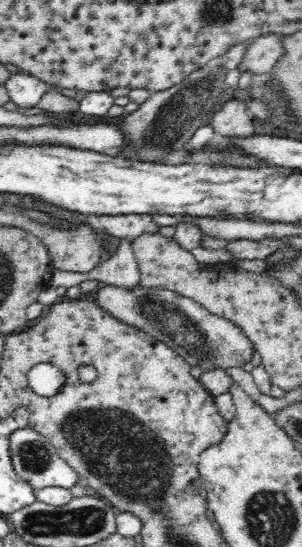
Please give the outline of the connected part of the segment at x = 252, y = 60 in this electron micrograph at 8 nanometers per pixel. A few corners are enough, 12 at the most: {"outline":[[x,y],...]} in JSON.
{"outline":[[269,33],[251,40],[242,73],[267,73],[283,55],[282,36]]}

